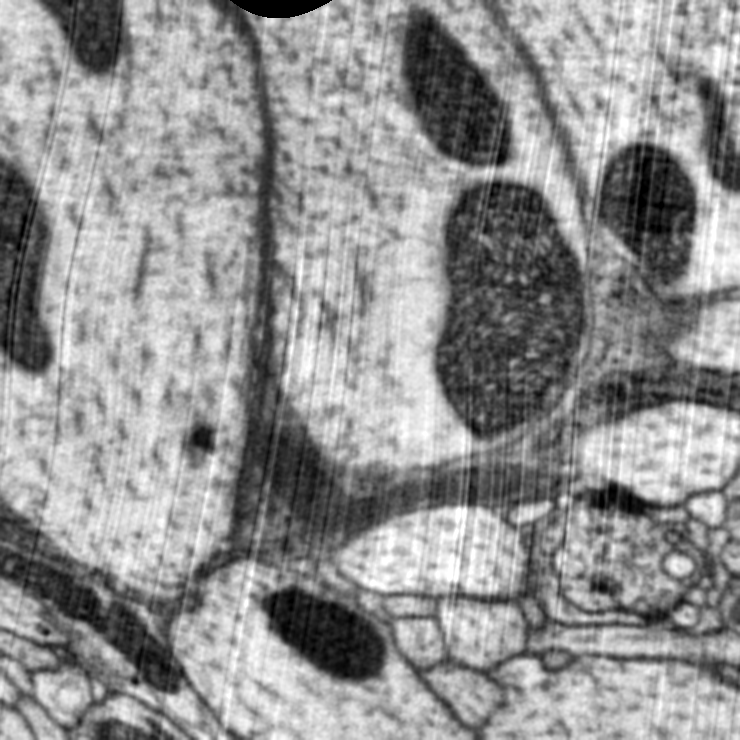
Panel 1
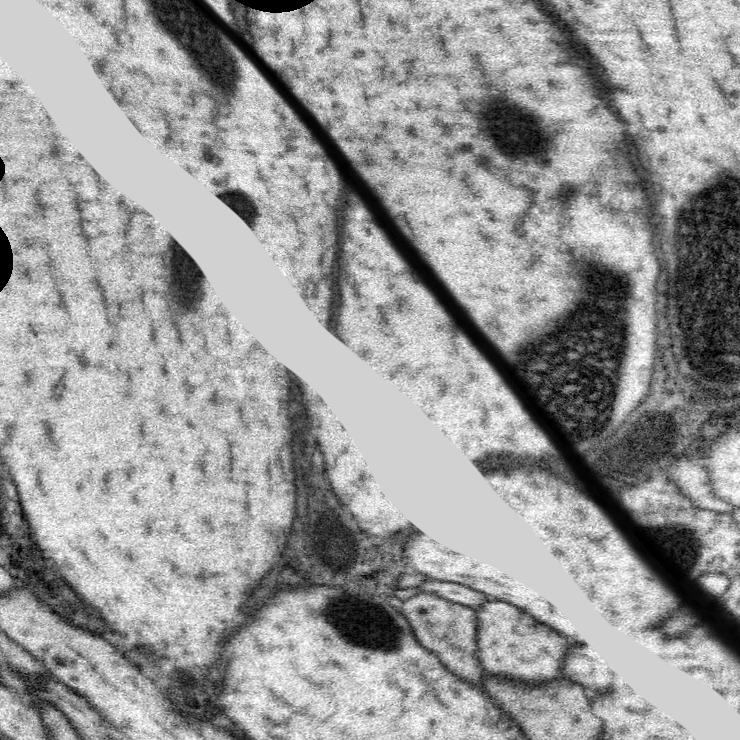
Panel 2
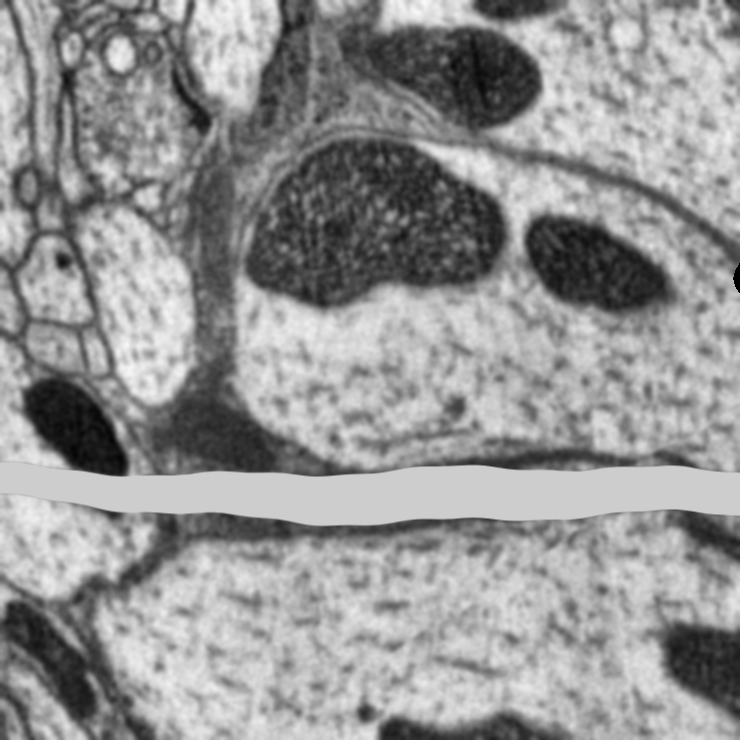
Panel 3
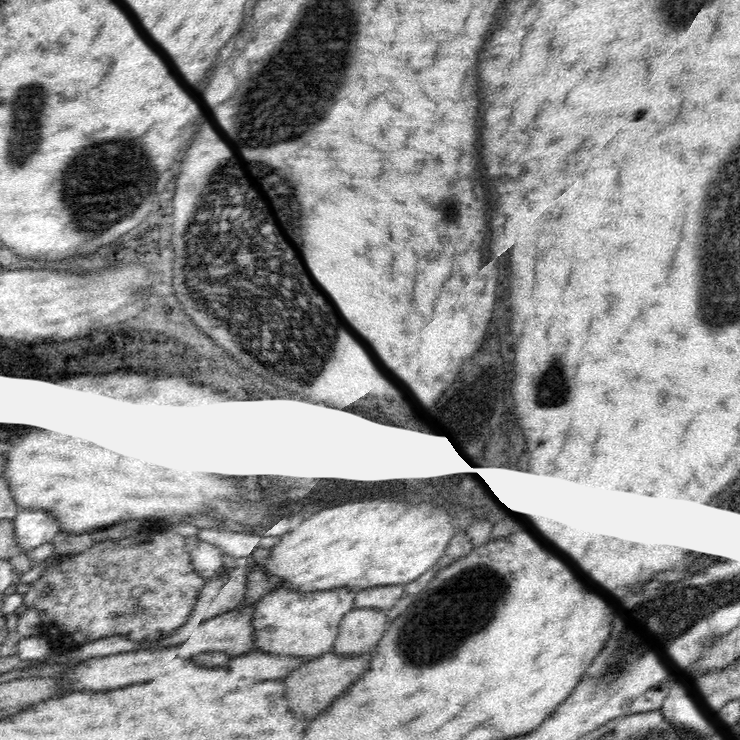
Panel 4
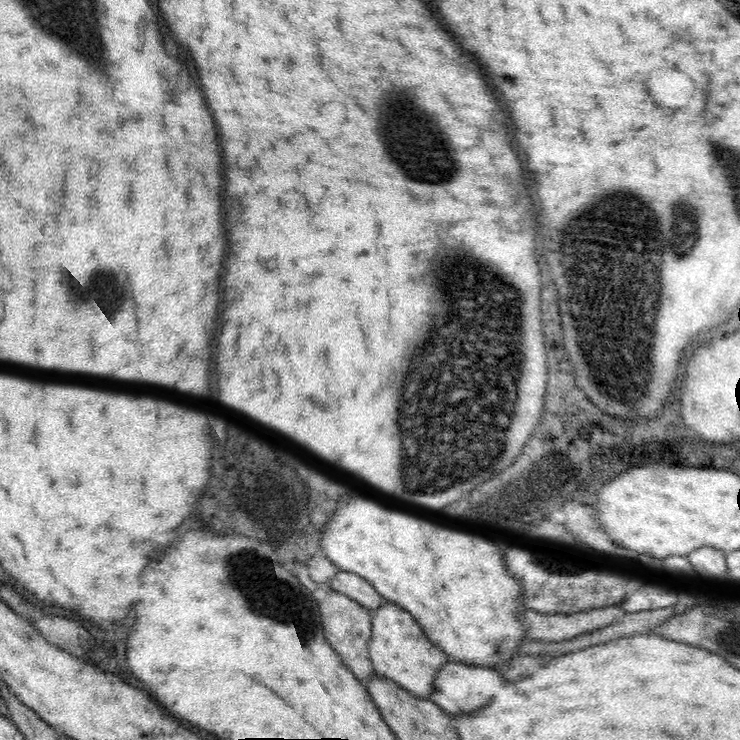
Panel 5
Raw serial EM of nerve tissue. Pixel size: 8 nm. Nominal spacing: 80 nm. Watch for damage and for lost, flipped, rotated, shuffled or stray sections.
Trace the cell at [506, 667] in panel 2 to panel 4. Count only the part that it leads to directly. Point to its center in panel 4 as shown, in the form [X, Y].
[294, 623]

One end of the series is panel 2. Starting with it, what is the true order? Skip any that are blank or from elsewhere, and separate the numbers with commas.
2, 5, 3, 1, 4

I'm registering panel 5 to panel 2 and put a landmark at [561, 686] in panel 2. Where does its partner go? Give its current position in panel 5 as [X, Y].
[438, 712]

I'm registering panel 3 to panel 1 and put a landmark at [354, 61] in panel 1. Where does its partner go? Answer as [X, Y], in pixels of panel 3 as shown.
[649, 367]

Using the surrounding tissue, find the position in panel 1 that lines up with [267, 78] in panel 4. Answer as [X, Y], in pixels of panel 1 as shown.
[479, 87]

